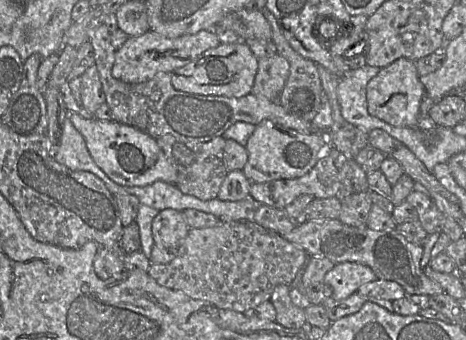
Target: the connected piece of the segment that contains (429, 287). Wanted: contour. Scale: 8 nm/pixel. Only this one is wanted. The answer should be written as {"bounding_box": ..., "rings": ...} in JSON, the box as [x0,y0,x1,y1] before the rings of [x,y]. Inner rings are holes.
{"bounding_box":[279,219,445,296],"rings":[[[324,219],[297,224],[292,231],[279,235],[301,247],[309,256],[327,258],[334,264],[357,262],[366,265],[373,270],[377,279],[401,285],[407,296],[445,293],[440,284],[427,277],[420,267],[423,246],[407,241],[395,228],[375,231],[369,227],[349,226],[339,219]]]}

